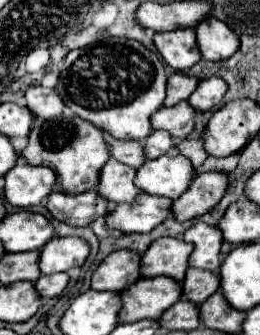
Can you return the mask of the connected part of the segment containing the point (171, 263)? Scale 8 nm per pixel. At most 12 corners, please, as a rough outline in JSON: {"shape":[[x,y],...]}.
{"shape":[[161,237],[141,255],[141,277],[183,281],[191,243]]}

